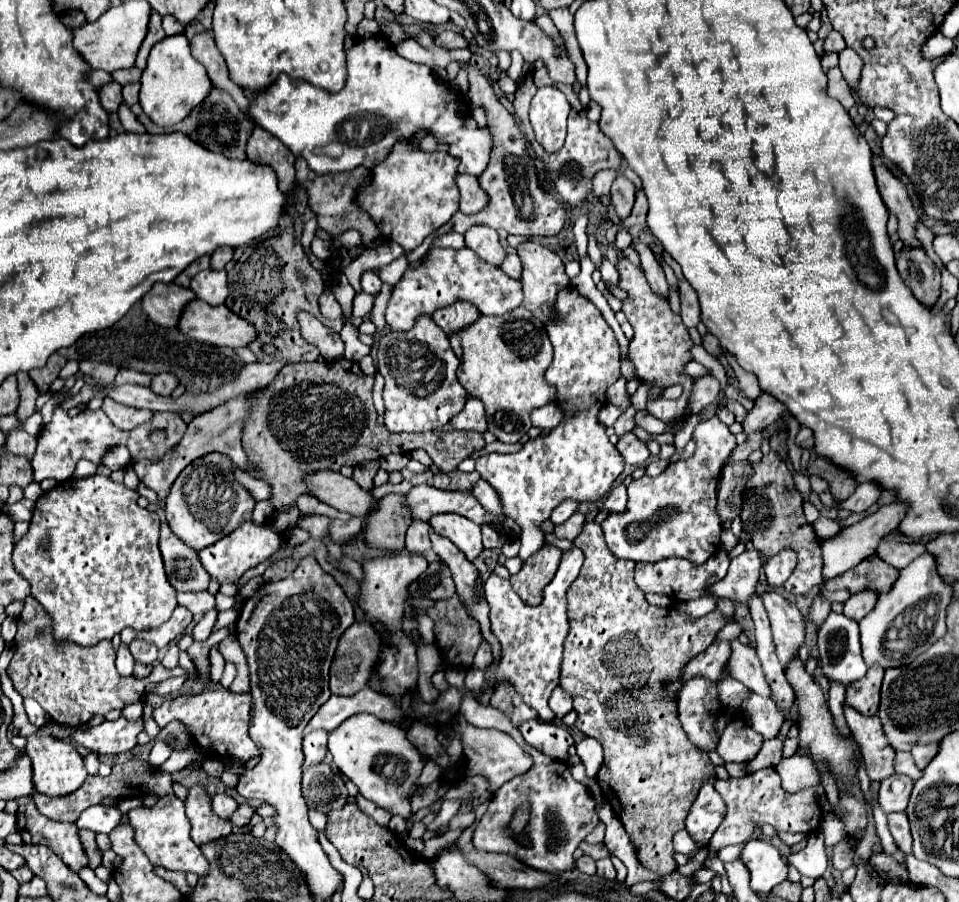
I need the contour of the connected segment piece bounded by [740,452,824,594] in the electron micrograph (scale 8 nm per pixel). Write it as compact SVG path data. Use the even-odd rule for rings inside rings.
M768 452L760 464L754 464L752 482L748 482L748 500L744 500L742 526L748 532L756 550L768 558L778 554L782 548L798 552L798 566L792 576L784 582L784 590L790 594L804 594L810 588L822 588L822 550L814 528L802 514L802 494L798 492L788 466L778 458L776 452Z

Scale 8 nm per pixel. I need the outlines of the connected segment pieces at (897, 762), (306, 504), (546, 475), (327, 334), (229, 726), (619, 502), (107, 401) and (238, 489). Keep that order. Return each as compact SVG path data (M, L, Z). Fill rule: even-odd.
M896 752L896 758L894 758L894 770L896 770L898 774L910 776L912 780L920 778L920 774L922 774L922 772L916 768L916 764L912 762L912 756L910 756L908 752Z
M308 494L298 496L298 508L302 514L324 514L328 518L340 518L340 512L336 508L322 504L322 502L318 502L318 498L308 496Z
M564 288L558 292L554 314L546 322L546 332L554 346L554 360L548 366L544 378L550 386L556 388L556 404L564 412L560 424L540 440L528 440L514 454L492 452L476 458L476 472L500 494L506 516L514 518L514 522L522 528L522 548L518 554L522 560L526 560L544 546L540 522L548 520L556 506L566 500L574 500L580 504L600 500L606 492L610 492L614 480L624 472L626 466L618 448L608 440L606 428L598 422L598 412L606 404L606 390L620 378L620 352L612 328L606 324L600 310L588 298L582 298L574 288Z
M298 312L296 314L298 324L300 324L300 334L306 342L314 344L320 350L320 356L328 362L336 362L344 356L344 342L340 340L340 334L334 330L326 328L322 322L312 318L308 312Z
M214 690L214 692L196 694L196 696L168 700L154 710L154 720L158 722L158 726L166 726L170 720L180 720L190 728L194 742L200 746L204 754L214 754L218 758L232 756L246 762L248 758L258 756L258 750L248 736L248 730L244 730L244 714L248 712L250 712L250 694Z
M620 484L620 486L614 488L614 490L608 494L608 498L602 502L600 512L610 512L610 514L612 514L612 512L622 512L624 506L626 506L626 486Z
M104 398L102 410L120 430L132 430L152 418L150 410L138 410L138 408L126 406L126 404L118 404L112 398Z
M210 452L192 464L188 464L178 480L172 484L170 494L166 498L166 520L172 532L190 548L202 550L204 546L210 546L230 534L234 528L238 528L242 522L252 518L252 510L256 500L252 494L236 480L234 474L236 464L232 458Z

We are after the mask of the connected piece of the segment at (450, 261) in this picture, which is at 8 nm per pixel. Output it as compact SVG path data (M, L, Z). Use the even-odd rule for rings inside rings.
M432 248L418 268L408 268L402 280L394 286L392 298L386 308L386 322L392 330L410 330L416 316L432 314L440 306L456 300L472 302L482 314L494 316L514 310L522 304L522 286L518 280L506 276L498 266L480 260L470 248Z

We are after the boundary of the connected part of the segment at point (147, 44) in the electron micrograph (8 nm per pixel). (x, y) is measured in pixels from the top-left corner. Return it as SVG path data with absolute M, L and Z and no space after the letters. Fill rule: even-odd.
M152 10L150 22L148 22L148 34L146 34L146 38L144 38L142 46L140 46L138 58L136 58L136 66L138 66L140 70L144 70L144 66L146 66L146 58L148 58L150 48L152 48L156 42L160 42L164 36L166 36L166 34L164 34L164 30L162 30L162 16L160 16L156 10Z

